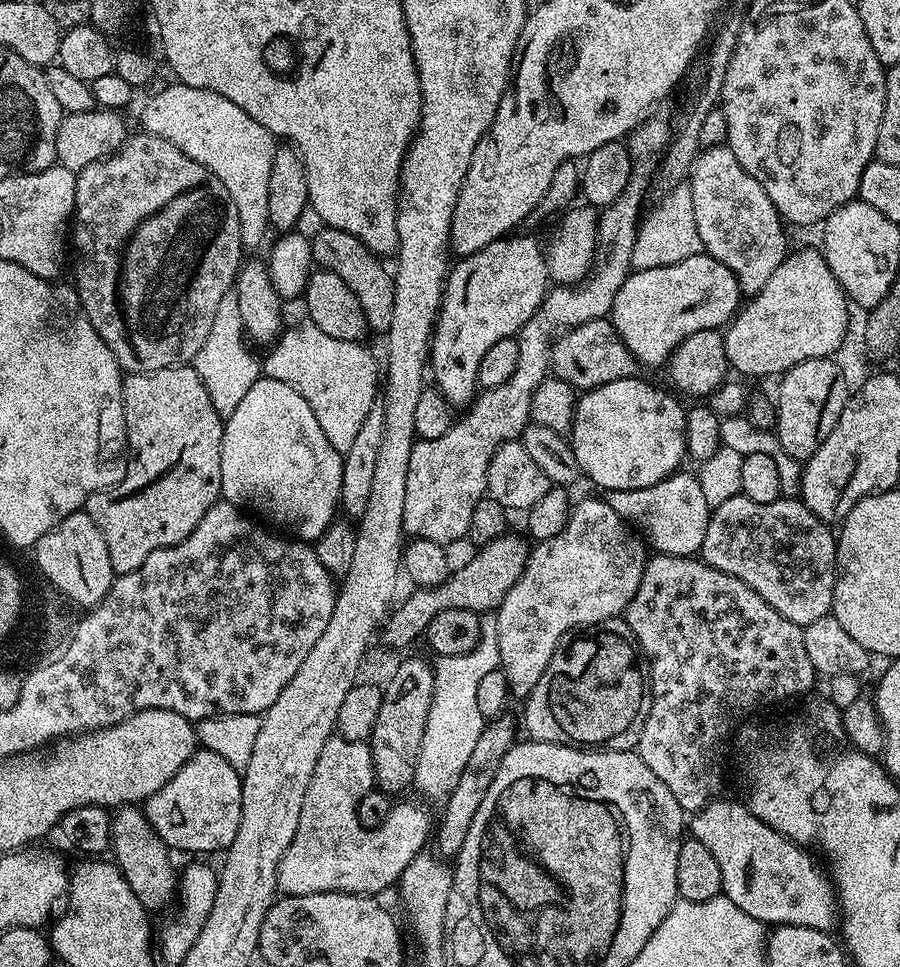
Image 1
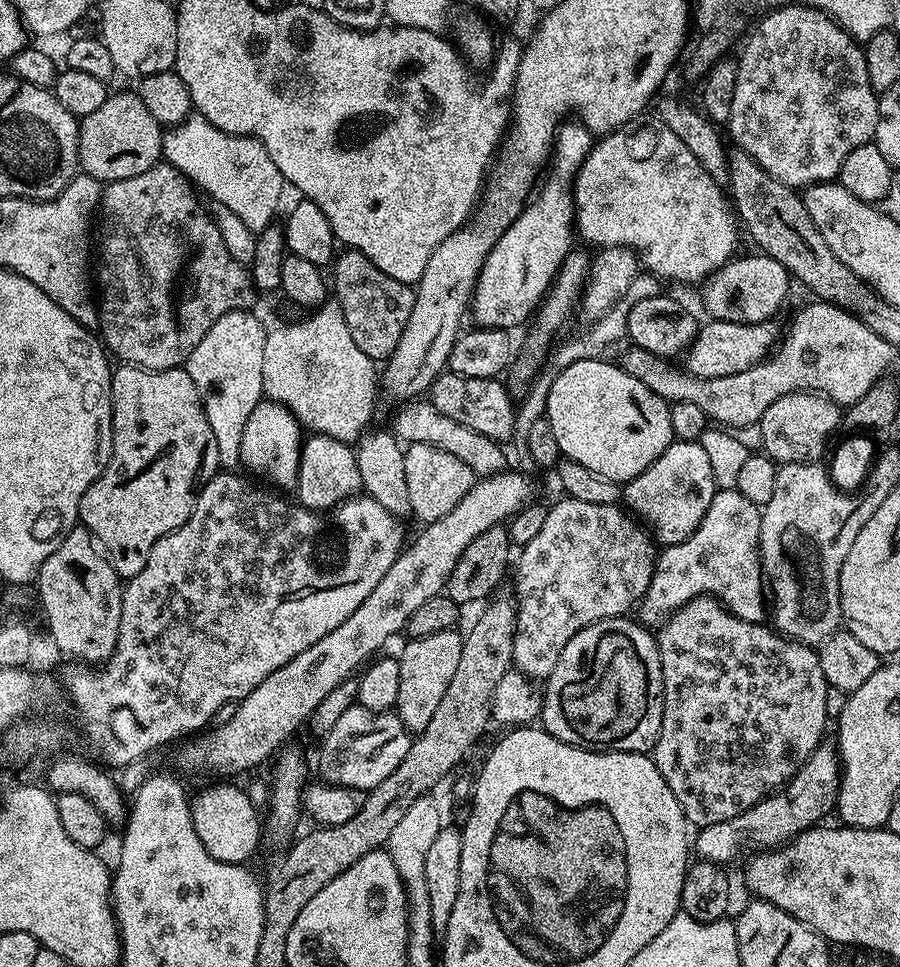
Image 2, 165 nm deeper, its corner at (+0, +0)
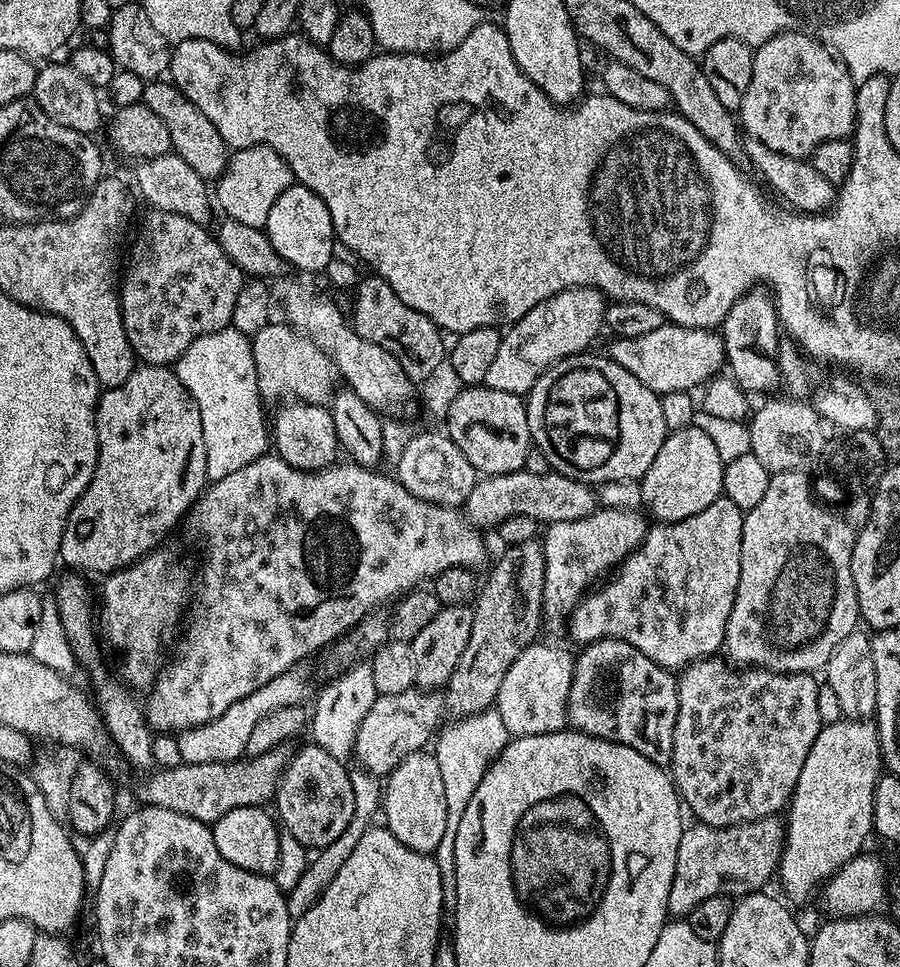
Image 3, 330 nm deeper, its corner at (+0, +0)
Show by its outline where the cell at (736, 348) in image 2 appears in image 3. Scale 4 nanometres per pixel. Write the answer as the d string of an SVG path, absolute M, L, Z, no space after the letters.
M666 322L642 338L616 338L606 349L607 355L622 365L638 382L642 382L660 396L671 392L687 392L699 389L725 367L724 337L710 328L687 328L681 324Z

